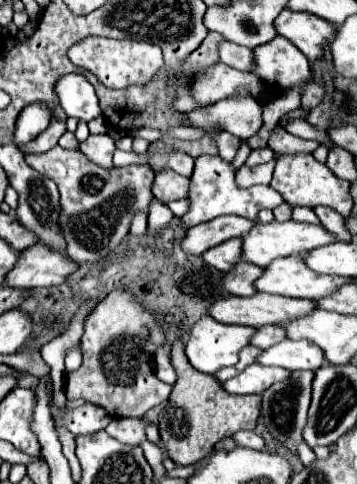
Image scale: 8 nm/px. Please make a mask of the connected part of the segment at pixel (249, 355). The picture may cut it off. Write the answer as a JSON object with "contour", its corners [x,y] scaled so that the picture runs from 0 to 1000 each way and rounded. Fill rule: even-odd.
{"contour":[[[686,715],[686,723],[675,723],[675,731],[669,731],[669,748],[658,752],[658,760],[664,760],[669,769],[686,764],[697,752],[709,752],[709,748],[720,744],[725,731],[731,731],[725,719],[714,719],[714,715]]]}

